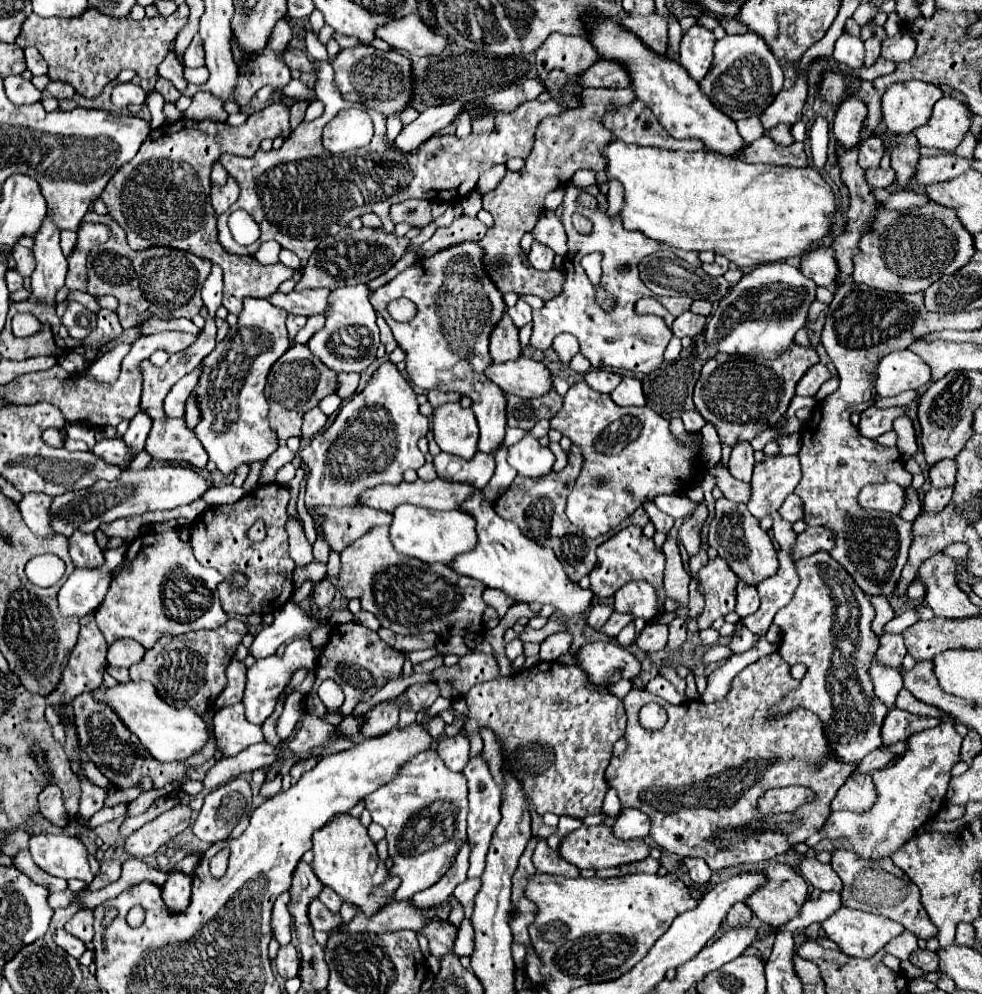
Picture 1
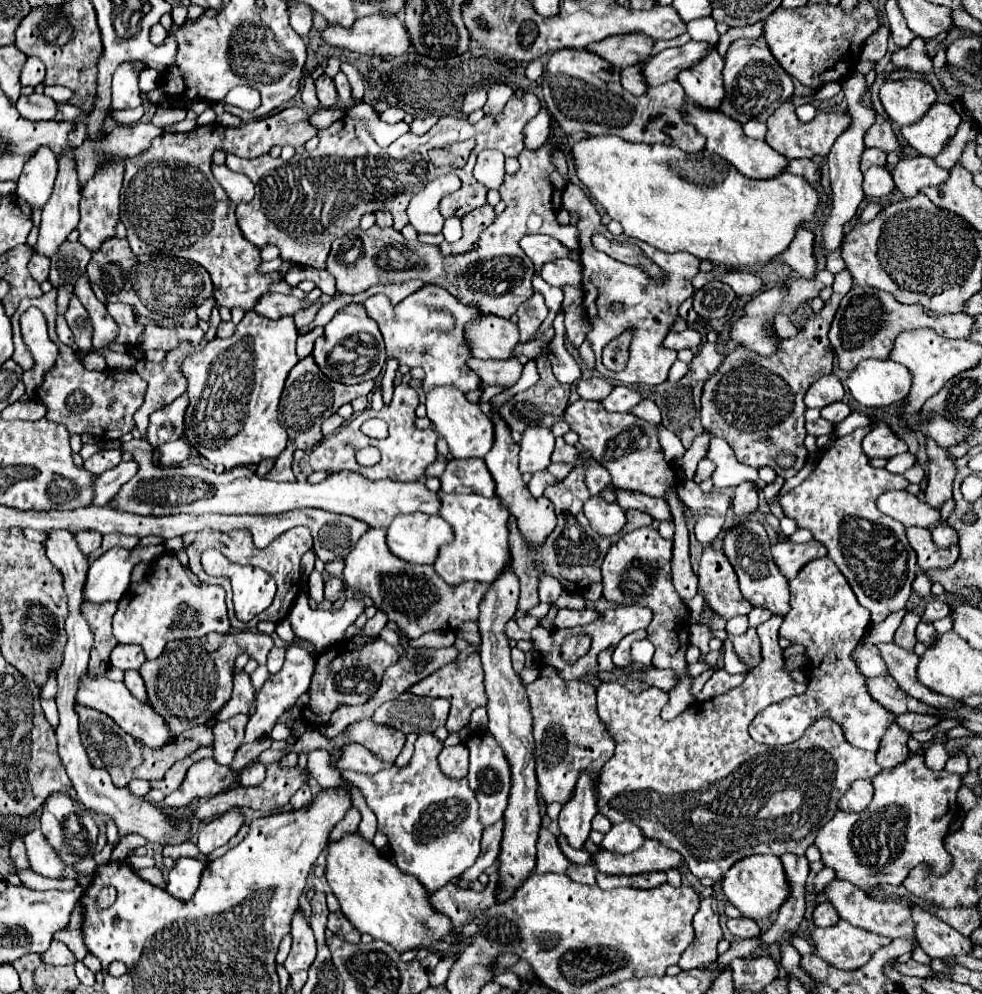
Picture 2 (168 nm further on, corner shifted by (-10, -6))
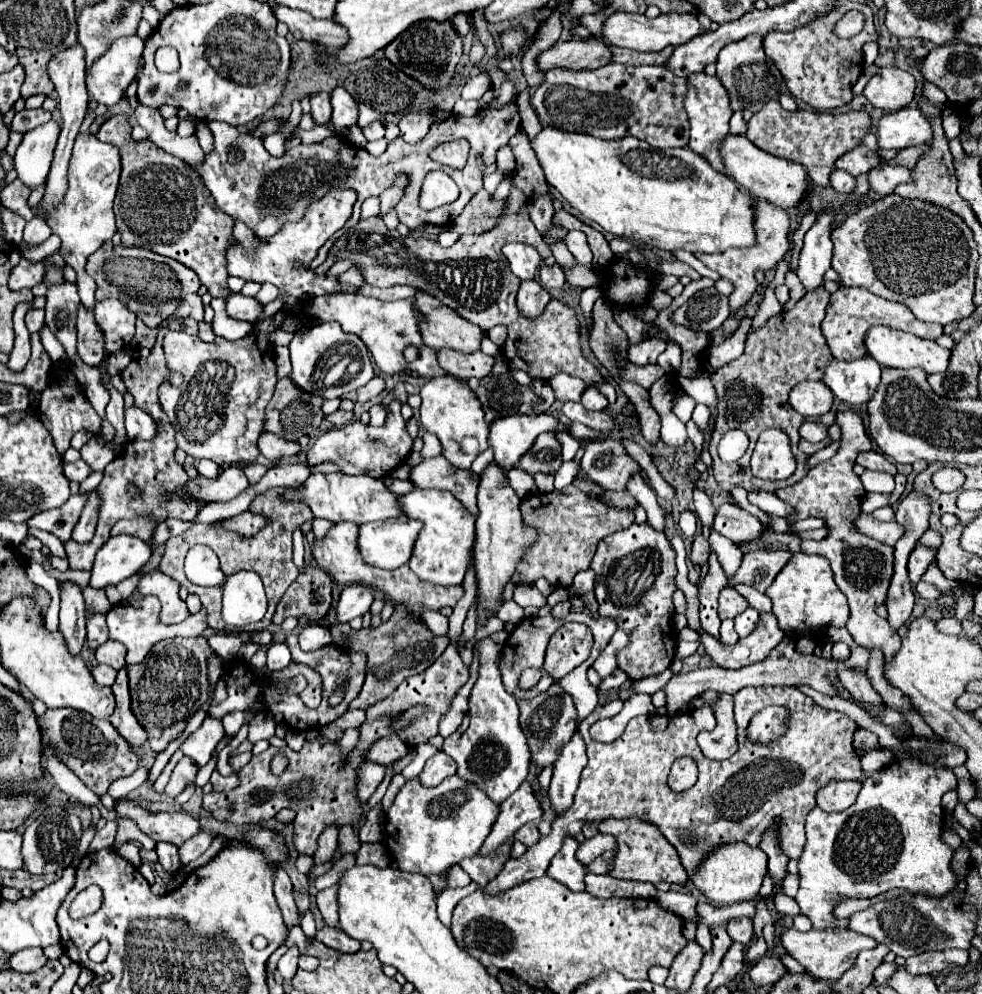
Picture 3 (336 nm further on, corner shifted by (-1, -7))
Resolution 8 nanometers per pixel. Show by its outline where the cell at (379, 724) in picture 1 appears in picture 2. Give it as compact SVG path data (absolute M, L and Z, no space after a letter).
M362 719L354 725L348 725L344 733L346 733L344 739L346 745L360 743L386 763L394 763L406 743L404 733L398 733L396 729L390 729L386 725L376 725L370 719Z

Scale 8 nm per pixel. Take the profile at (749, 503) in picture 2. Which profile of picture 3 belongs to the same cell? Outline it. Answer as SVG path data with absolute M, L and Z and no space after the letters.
M727 502L717 508L715 530L741 546L759 538L763 532L763 526L747 510L739 508L735 502Z

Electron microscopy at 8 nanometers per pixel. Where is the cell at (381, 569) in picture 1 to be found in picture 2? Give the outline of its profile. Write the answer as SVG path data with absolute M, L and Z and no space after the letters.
M368 529L358 539L356 547L344 559L342 577L354 591L366 593L368 597L372 597L376 607L386 611L388 619L396 621L398 629L402 633L406 633L410 639L420 637L422 633L428 633L428 631L434 631L434 629L456 629L462 621L468 621L468 619L476 621L478 619L478 605L484 599L484 593L488 591L488 583L480 583L480 581L466 581L462 585L450 587L442 581L442 577L438 577L434 573L432 565L412 565L412 563L398 559L396 555L390 553L390 549L386 545L386 529Z

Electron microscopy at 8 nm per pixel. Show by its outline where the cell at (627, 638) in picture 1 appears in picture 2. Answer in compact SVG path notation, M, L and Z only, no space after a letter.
M634 631L634 633L626 635L626 637L618 643L618 647L616 647L614 653L612 653L612 661L614 661L614 665L616 665L618 669L628 669L628 667L632 667L630 645L632 645L634 641L638 641L638 639L646 639L646 631Z

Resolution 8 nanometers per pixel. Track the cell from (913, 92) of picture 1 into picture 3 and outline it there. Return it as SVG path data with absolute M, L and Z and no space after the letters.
M883 66L865 86L865 98L883 112L897 112L915 98L915 78L895 66Z

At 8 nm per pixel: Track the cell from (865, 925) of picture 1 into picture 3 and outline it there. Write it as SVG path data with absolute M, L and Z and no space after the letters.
M789 928L783 936L781 936L781 942L785 946L785 950L807 970L811 972L813 976L817 978L841 978L845 970L849 970L855 960L857 960L857 954L865 948L875 948L877 942L869 936L861 936L849 928L825 928L825 930L809 930L809 932L799 932L795 928Z

